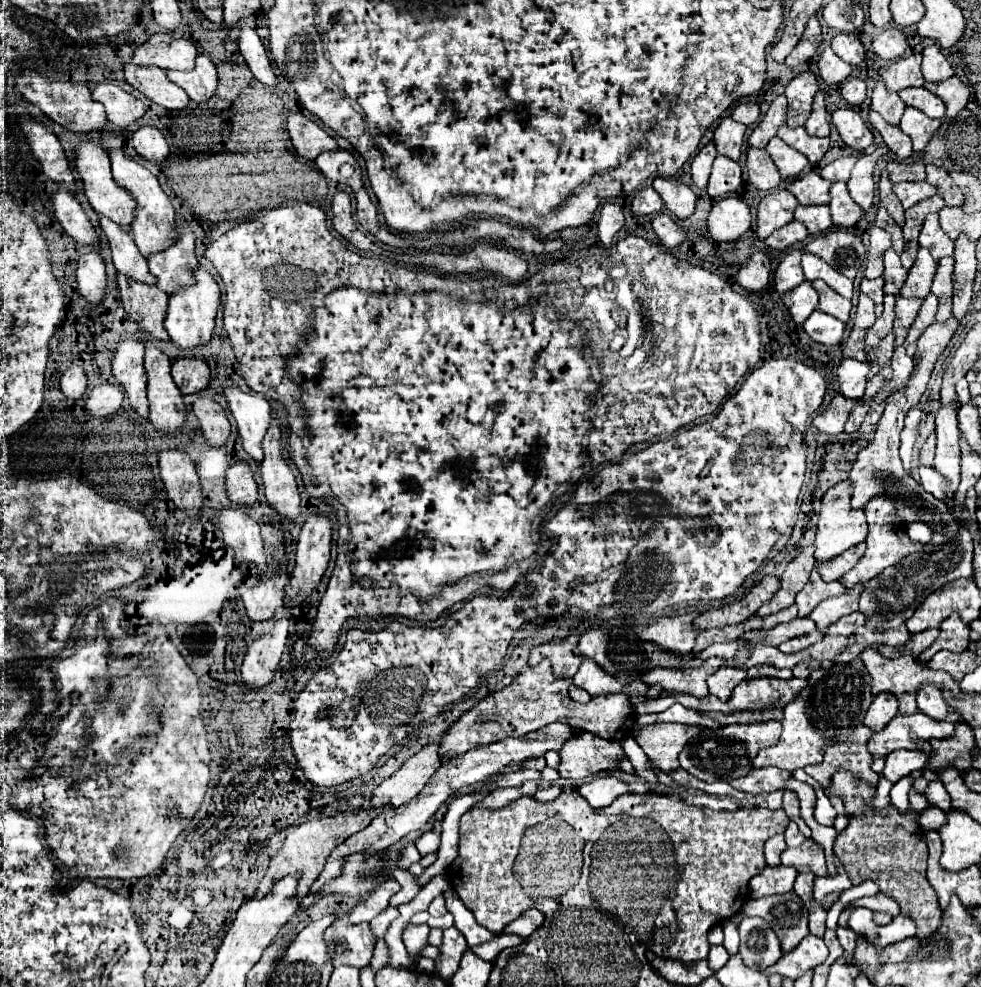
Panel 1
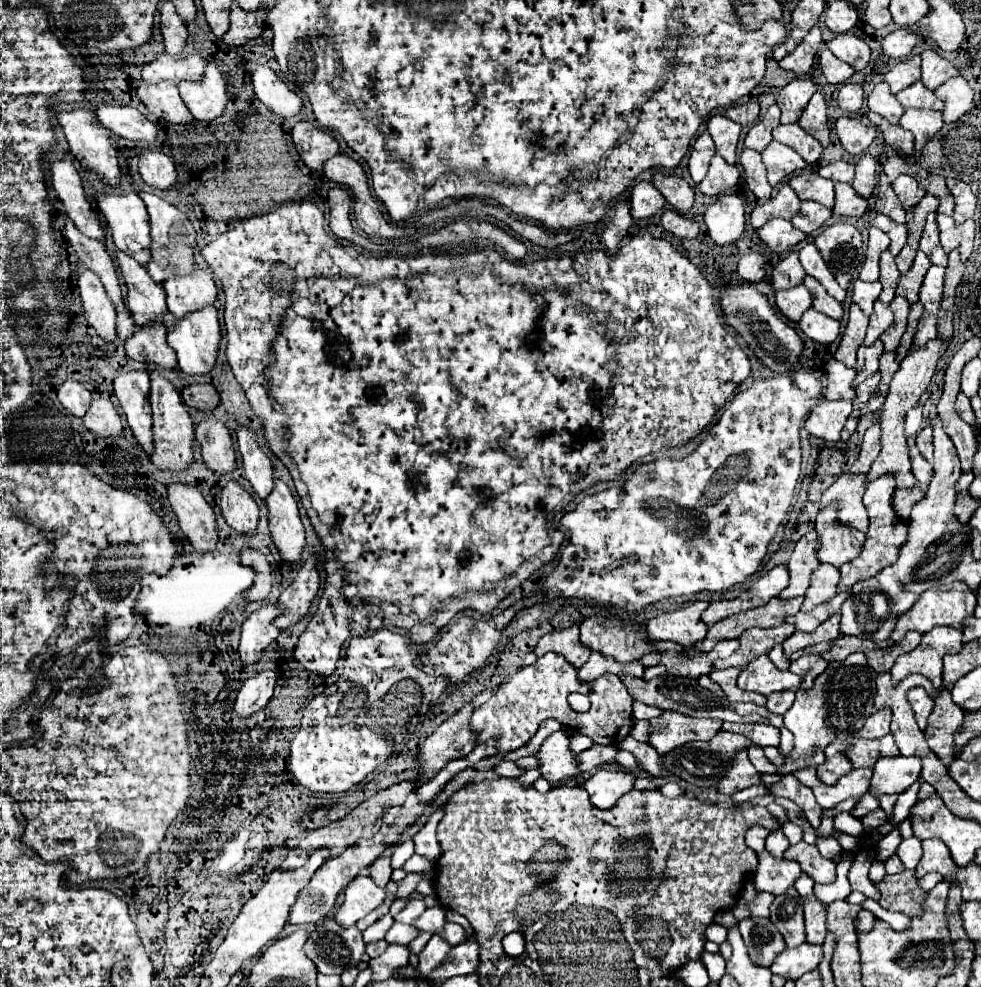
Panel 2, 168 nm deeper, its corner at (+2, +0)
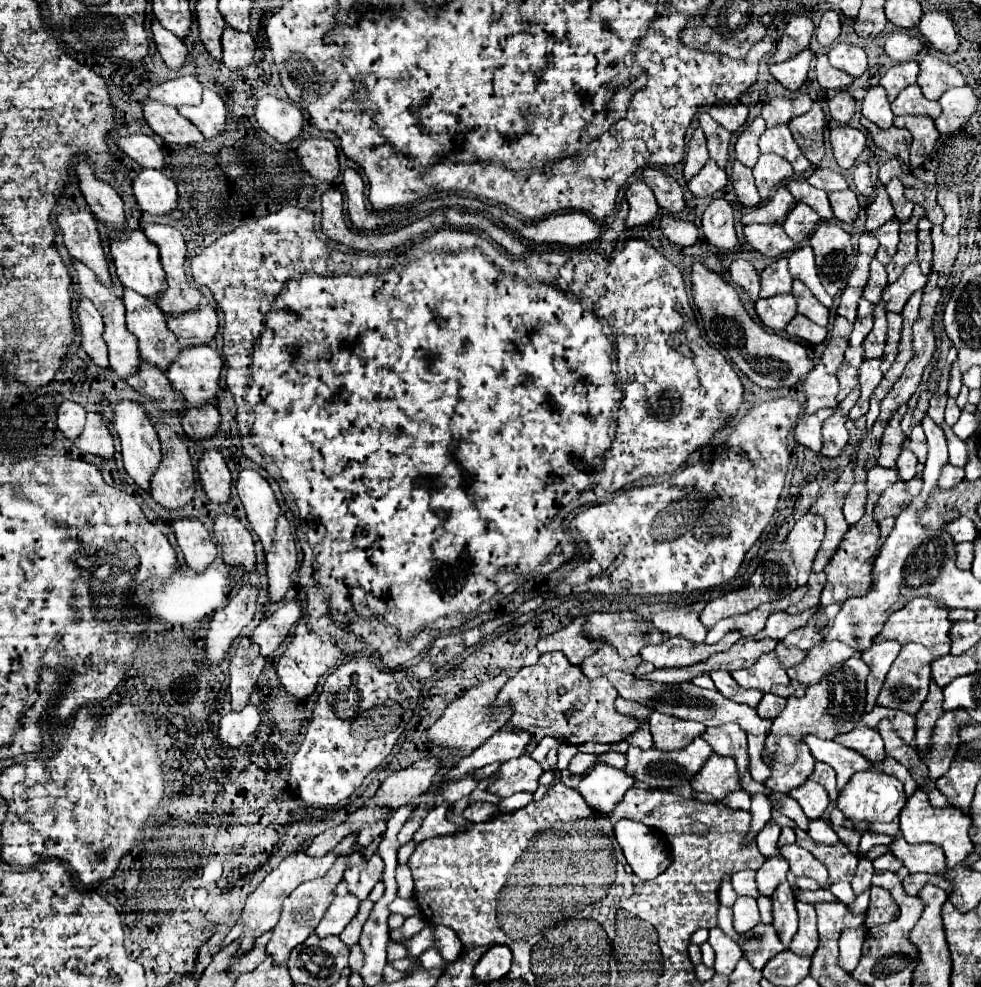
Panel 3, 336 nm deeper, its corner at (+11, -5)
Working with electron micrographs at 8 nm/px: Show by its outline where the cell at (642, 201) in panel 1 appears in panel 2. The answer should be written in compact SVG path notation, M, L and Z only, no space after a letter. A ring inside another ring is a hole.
M639 182L631 192L631 216L649 218L665 206L663 194L651 182Z

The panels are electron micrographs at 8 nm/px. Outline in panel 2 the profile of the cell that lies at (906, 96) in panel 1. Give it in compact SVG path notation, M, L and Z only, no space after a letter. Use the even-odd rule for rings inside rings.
M915 82L913 86L901 90L897 94L897 100L903 104L903 108L929 108L929 110L943 110L943 102L925 88L923 82Z

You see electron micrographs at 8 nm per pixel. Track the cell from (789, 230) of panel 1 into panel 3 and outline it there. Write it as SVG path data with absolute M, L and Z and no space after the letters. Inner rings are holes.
M746 225L744 227L746 241L766 257L778 257L794 251L796 243L784 233L782 225Z

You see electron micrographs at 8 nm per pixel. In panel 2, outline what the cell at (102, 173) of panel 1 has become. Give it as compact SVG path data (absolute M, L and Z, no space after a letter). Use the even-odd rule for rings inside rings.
M101 194L97 206L111 228L115 246L141 266L147 266L151 260L151 244L145 202L137 194Z

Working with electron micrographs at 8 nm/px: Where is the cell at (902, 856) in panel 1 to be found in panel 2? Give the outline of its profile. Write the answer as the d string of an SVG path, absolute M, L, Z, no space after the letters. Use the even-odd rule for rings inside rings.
M905 870L895 876L885 876L875 886L881 892L881 906L885 910L903 912L907 916L919 916L923 912L921 904L927 892L919 888L913 870Z

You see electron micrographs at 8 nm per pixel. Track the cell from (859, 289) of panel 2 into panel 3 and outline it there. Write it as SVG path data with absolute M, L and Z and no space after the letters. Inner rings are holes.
M846 287L842 297L840 297L840 305L838 305L838 315L846 317L850 323L856 321L856 309L858 309L858 299L862 297L862 289L852 289Z

